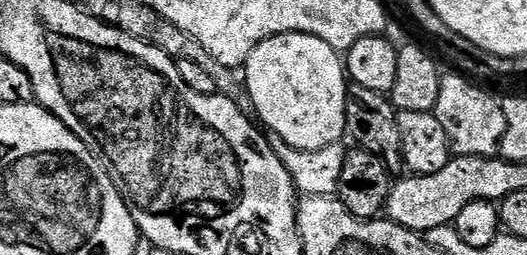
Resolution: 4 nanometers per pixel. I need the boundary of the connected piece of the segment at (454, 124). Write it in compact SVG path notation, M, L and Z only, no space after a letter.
M452 72L441 75L438 102L434 115L442 122L446 138L450 138L452 150L458 156L500 156L502 134L506 134L506 114L503 103L495 100L484 88L472 80Z

